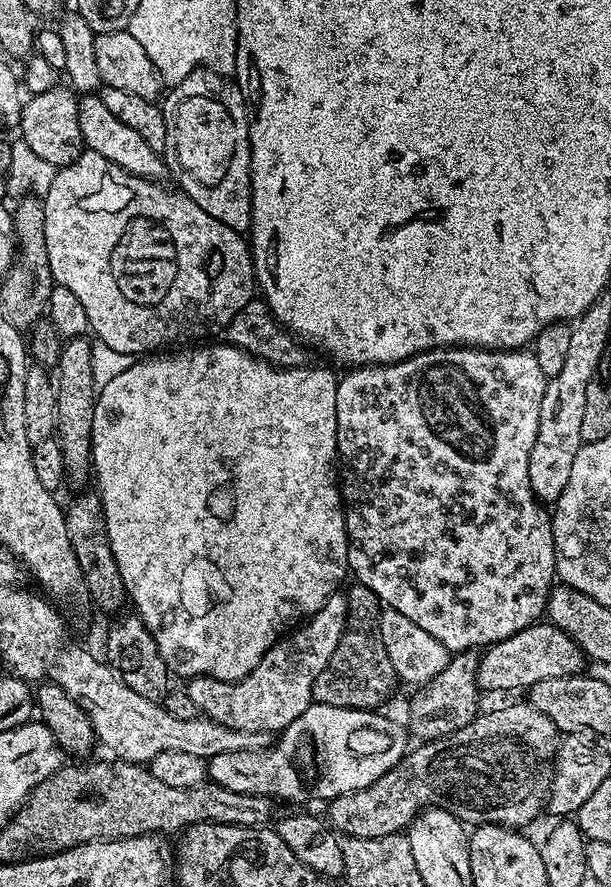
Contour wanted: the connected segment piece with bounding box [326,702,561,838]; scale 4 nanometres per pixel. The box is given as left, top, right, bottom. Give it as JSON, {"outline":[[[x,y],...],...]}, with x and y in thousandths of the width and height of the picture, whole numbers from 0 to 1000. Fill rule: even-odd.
{"outline":[[[866,791],[831,794],[827,798],[809,799],[807,803],[787,802],[777,812],[756,818],[756,823],[740,825],[720,834],[704,834],[681,841],[687,843],[676,842],[609,885],[543,902],[535,908],[535,928],[565,944],[646,943],[660,939],[705,908],[709,911],[728,911],[766,931],[818,929],[823,933],[863,935],[863,929],[882,915],[892,914],[903,890],[907,858],[917,835],[918,831],[907,816]]]}

